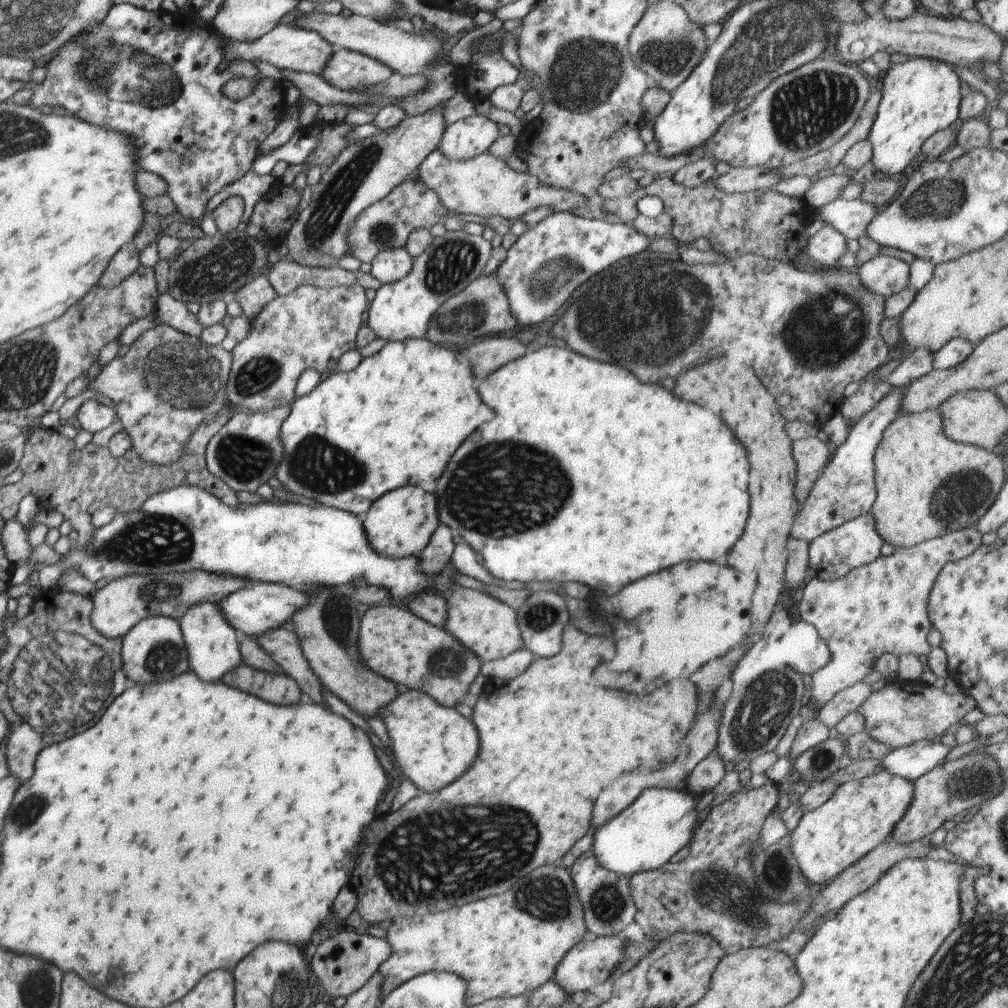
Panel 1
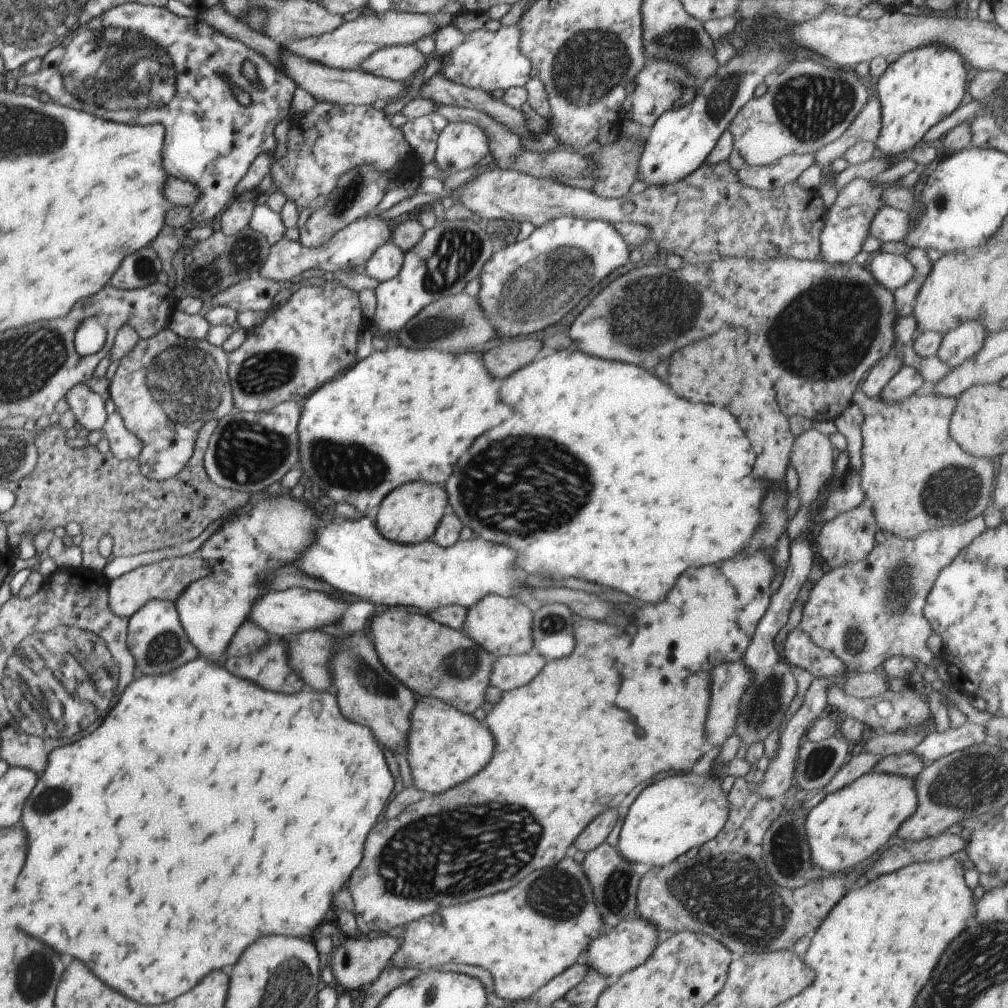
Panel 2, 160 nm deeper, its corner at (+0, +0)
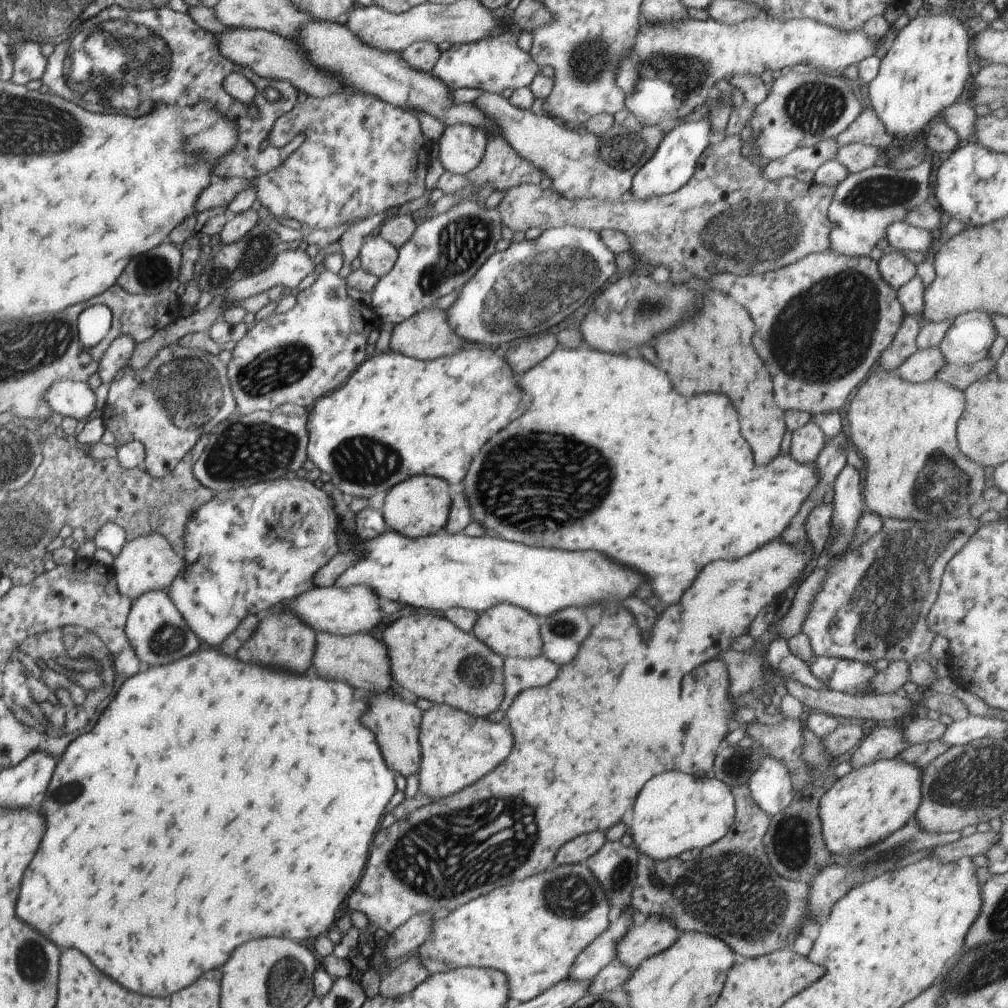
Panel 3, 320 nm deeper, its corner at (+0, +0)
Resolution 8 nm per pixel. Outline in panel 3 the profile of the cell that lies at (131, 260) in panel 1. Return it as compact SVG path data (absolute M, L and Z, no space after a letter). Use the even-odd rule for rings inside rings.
M163 243L135 256L118 277L117 284L133 295L157 295L179 277L181 250Z

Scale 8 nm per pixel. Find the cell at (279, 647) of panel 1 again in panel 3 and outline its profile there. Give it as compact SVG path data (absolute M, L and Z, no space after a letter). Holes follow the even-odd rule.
M320 631L315 636L316 648L313 656L314 668L320 672L320 676L330 680L344 680L360 690L372 692L372 695L386 693L392 686L390 678L390 662L386 646L378 642L374 636L368 633L353 635L335 635Z

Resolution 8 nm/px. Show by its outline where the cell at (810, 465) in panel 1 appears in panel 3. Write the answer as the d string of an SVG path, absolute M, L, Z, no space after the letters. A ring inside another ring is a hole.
M808 421L804 426L793 431L789 453L799 463L815 464L815 460L827 440L827 436L824 435L819 425Z

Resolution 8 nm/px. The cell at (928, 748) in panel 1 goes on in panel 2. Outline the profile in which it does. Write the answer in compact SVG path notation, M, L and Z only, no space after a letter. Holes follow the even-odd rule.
M966 721L958 728L948 728L944 732L935 731L915 748L914 752L930 764L943 756L979 745L988 740L987 728Z

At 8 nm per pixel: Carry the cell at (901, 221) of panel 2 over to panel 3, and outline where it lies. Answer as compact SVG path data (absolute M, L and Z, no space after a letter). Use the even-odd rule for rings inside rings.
M906 221L892 223L887 229L887 237L893 248L904 253L922 252L931 255L936 235Z

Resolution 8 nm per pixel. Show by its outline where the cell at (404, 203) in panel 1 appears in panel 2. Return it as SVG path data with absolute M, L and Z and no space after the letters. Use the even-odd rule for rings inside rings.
M374 216L374 218L359 217L358 220L340 229L327 243L317 249L304 246L299 240L289 240L283 238L277 243L271 245L271 251L268 258L261 266L259 275L265 279L278 281L288 285L290 278L308 272L308 270L347 270L360 264L366 264L372 253L381 247L386 241L391 240L391 226L387 224L388 220L383 220Z

